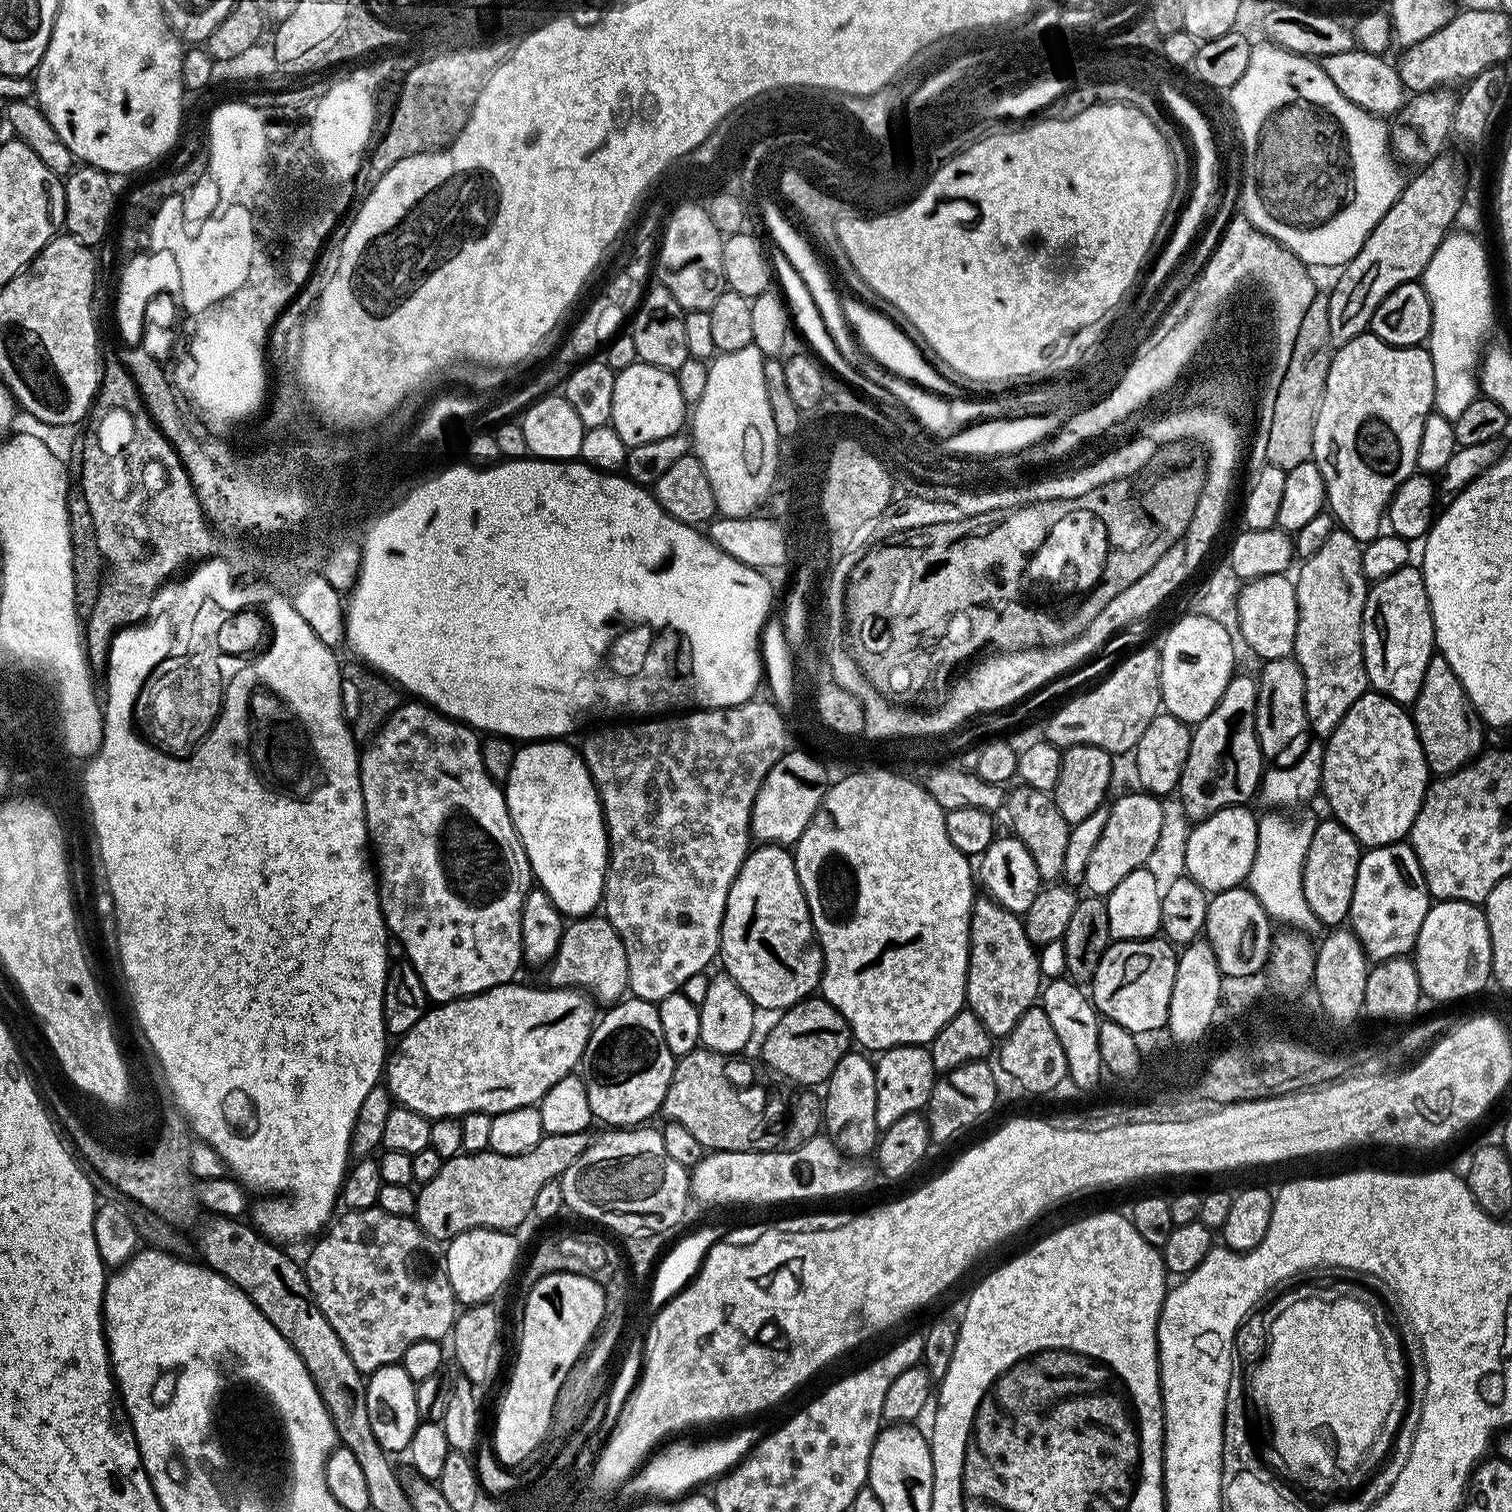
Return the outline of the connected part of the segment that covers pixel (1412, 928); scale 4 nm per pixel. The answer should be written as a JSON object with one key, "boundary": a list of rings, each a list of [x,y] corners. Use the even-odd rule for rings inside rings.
{"boundary":[[[1411,843],[1370,848],[1361,855],[1347,923],[1369,961],[1408,956],[1416,947],[1418,930],[1422,930],[1429,907],[1428,887]]]}

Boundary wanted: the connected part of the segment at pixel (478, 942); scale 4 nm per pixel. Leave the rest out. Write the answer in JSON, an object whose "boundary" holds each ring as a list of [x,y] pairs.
{"boundary":[[[404,702],[392,711],[387,722],[376,731],[370,743],[363,749],[360,758],[364,817],[368,827],[370,848],[374,853],[374,864],[378,869],[380,909],[384,912],[384,923],[387,924],[389,933],[401,940],[407,963],[412,964],[414,970],[418,970],[429,1001],[437,1005],[485,992],[499,984],[507,984],[515,977],[512,975],[519,970],[520,964],[522,965],[520,915],[526,894],[534,887],[534,877],[530,862],[526,858],[526,850],[514,830],[514,822],[508,813],[503,787],[492,780],[490,774],[486,774],[486,766],[482,766],[480,741],[481,737],[467,724],[443,716],[429,704]]]}

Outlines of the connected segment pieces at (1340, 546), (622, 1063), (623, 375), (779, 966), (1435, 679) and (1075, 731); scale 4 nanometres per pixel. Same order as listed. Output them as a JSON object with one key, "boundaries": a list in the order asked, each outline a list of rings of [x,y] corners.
{"boundaries":[[[[1334,530],[1318,554],[1299,565],[1300,577],[1294,580],[1298,602],[1294,659],[1300,663],[1304,675],[1306,724],[1316,738],[1331,736],[1350,706],[1370,688],[1360,641],[1364,603],[1370,587],[1364,578],[1361,551],[1362,546],[1349,532]]],[[[624,998],[605,1012],[608,1013],[603,1013],[591,1029],[578,1075],[586,1086],[586,1098],[597,1121],[601,1120],[604,1126],[640,1126],[660,1112],[677,1057],[666,1046],[658,1007],[653,1001]]],[[[639,362],[619,369],[614,378],[610,423],[614,430],[618,430],[618,438],[629,446],[658,442],[658,438],[670,438],[670,434],[681,431],[686,424],[686,405],[682,390],[678,390],[675,371]]],[[[760,844],[742,862],[726,898],[718,960],[760,1010],[793,1008],[819,989],[823,953],[814,941],[812,915],[798,882],[795,855],[787,847]]],[[[1433,654],[1430,658],[1426,675],[1422,677],[1422,690],[1418,690],[1418,698],[1410,705],[1410,715],[1429,769],[1437,777],[1449,776],[1451,772],[1465,768],[1485,751],[1485,725],[1470,702],[1458,674],[1450,670],[1450,662],[1446,662],[1444,656]]],[[[1140,646],[1112,675],[1105,676],[1098,687],[1063,704],[1047,721],[1046,739],[1061,750],[1085,744],[1113,754],[1131,753],[1161,708],[1160,653],[1155,647]]]]}

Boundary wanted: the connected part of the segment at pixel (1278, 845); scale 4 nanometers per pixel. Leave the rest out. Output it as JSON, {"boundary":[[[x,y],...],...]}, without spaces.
{"boundary":[[[1268,810],[1263,813],[1256,821],[1258,830],[1258,846],[1254,850],[1254,866],[1250,866],[1246,886],[1251,889],[1254,895],[1262,902],[1268,916],[1275,923],[1288,927],[1295,931],[1305,934],[1319,930],[1319,920],[1314,917],[1314,912],[1310,910],[1306,903],[1306,896],[1302,893],[1302,870],[1306,862],[1306,850],[1310,850],[1310,838],[1314,838],[1314,830],[1317,826],[1315,819],[1311,820],[1308,816],[1300,816],[1295,820],[1295,815],[1285,814],[1280,810]]]}

